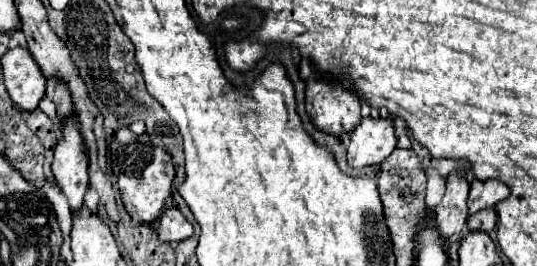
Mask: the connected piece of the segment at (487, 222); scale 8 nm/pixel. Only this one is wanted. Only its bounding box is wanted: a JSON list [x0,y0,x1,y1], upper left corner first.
[467,208,497,232]

